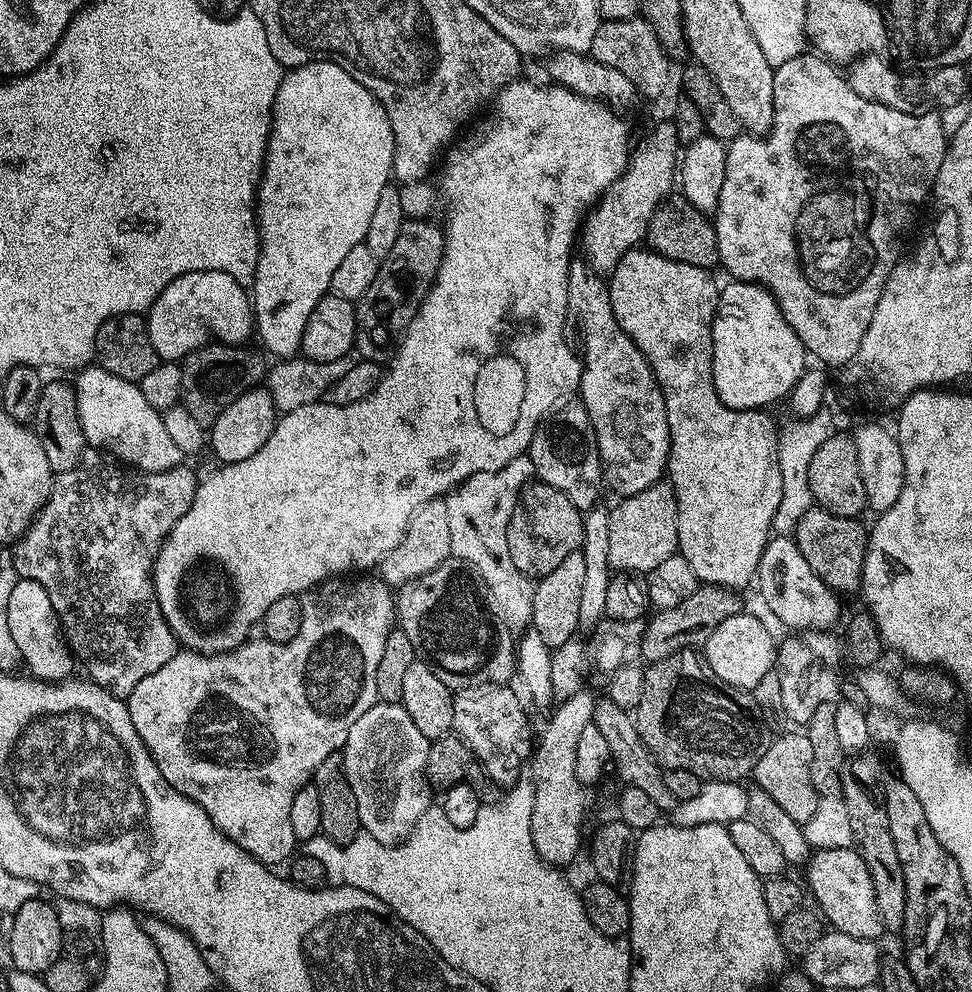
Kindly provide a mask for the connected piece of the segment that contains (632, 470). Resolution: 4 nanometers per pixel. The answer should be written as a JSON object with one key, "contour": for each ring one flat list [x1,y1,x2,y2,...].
{"contour":[[580,258,573,259,568,266,568,311,575,323,576,320,580,323,580,336,584,339,578,400,590,414,590,422,596,431,604,484,612,487,617,492,617,497,633,496,646,490,646,486,661,483,668,467,670,428,664,395,654,378,652,367,646,362,638,346,634,346,626,330,618,326,618,318,614,318,614,306,610,306,605,277]]}

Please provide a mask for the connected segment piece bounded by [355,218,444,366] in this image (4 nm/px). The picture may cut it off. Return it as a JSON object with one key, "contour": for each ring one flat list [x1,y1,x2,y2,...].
{"contour":[[428,218,405,219,394,250,379,261,370,290,362,294,356,304,355,351,365,360,384,366,396,355,397,347,404,339,404,331,410,326,420,309,420,303,436,282,436,275,444,257,444,230,439,223,431,224]]}

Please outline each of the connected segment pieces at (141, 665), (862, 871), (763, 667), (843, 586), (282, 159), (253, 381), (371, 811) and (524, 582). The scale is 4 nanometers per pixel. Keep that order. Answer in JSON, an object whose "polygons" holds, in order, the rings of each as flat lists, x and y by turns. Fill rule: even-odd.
{"polygons":[[[88,450,74,467,59,473,53,479,47,502,44,503,36,519,32,521,28,531,15,541,16,553,10,559,10,564,16,569,17,577,21,580,38,582,42,586,42,590,46,590,46,594,50,594,50,606,54,606,56,616,60,619,64,639,67,640,68,647,74,653,75,659,79,663,81,660,88,667,87,675,91,679,101,684,106,691,113,692,115,696,127,698,134,690,134,686,138,686,138,682,142,682,142,678,146,678,146,674,154,674,154,670,166,666,166,662,170,662,170,658,175,656,178,651,176,636,169,630,168,623,164,621,164,616,160,613,160,607,156,601,156,592,152,588,152,566,156,562,156,556,164,544,164,539,168,537,170,530,178,522,178,518,182,518,182,514,186,514,186,510,190,510,190,506,194,502,197,483,198,476,195,476,187,466,161,472,129,470,127,467,105,458,99,451]],[[855,847,813,851,806,871,807,891,811,899,812,896,816,899,815,907,822,913,823,919,835,931,850,934,850,938,874,941,879,941,880,935,885,935,884,920,878,910,878,898,874,898,874,882,870,878,870,870]],[[737,610,730,618,726,618,726,622,718,622,718,630,714,630,714,634,710,634,708,641,702,646,702,655,710,670,714,670,714,674,718,674,722,682,741,690,750,690,758,686,758,682,762,682,768,672,773,671,777,647,777,641,772,641,771,630,758,617,751,616,744,610]],[[813,506,802,514,802,522,798,522,794,539,802,558,810,562,810,570,826,582,826,586,837,594,844,592,859,593,860,575,864,569,864,559,868,553,867,527,860,525,859,519,850,516,830,514,824,508]],[[309,60,307,64,285,71,284,80,278,86,278,94,272,107,272,133,268,135,268,149,264,155,264,170,260,174,260,182,256,189,256,225,260,228,260,257,256,267,256,277,250,285,252,315,256,317,255,335,276,355,276,358,295,357,300,352,302,330,306,330,306,321,314,306,323,296,329,295,334,270,342,263,342,258,354,250,354,246,364,243,364,235,370,226,370,218,374,214,374,205,384,188,389,187,394,162,394,130,390,130,390,118,386,118,386,110,362,82,358,82,342,66,329,60]],[[208,344,204,348,194,350,185,356,180,364,182,370,182,390,180,403,194,418,202,422,216,420,243,392,257,387,265,379,266,365,256,352,251,352,248,346,233,346,231,344]],[[377,702,370,710,366,710,366,714,362,714,362,718,358,718,358,722,354,722,354,726,350,726,350,734,342,749,344,777,348,779,350,790,354,790,354,802,358,802,361,829,367,835,373,836,379,844,395,846,407,840,418,818,422,818,422,814,426,814,430,806,430,785,424,774,429,743,422,730,414,726,410,714,406,714,401,703]],[[519,456,496,472,474,474,453,488,446,497,452,556,476,569,476,575,490,597,493,616,513,630,527,629,532,622,534,584,529,577,522,575,518,566,514,566,514,558,510,558,510,546,506,542,510,514,514,514,514,506,526,483,524,475,529,475,529,472,529,457]]]}

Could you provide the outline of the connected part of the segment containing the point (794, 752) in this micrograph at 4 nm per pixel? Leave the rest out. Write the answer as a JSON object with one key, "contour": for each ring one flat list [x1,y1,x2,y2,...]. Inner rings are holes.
{"contour":[[788,731,792,732,782,733,772,745,769,743,761,751,756,763,754,781,756,780,755,787,759,791,773,796,787,810,790,818,794,818,794,822,803,826,808,819,813,817,814,810,817,809,821,798,810,778,810,766,814,762,814,750,810,747,807,731]]}

